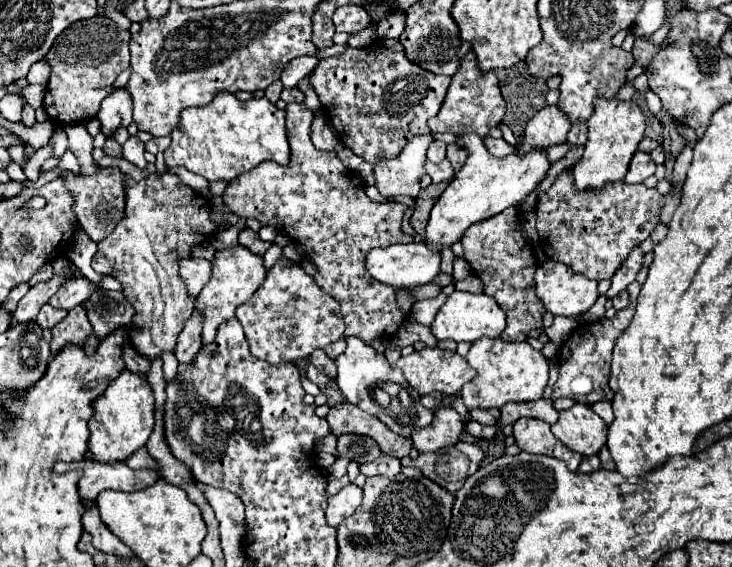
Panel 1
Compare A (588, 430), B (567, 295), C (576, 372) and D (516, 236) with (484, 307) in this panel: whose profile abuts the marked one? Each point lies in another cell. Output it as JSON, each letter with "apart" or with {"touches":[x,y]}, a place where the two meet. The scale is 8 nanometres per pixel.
{"A":"apart","B":"apart","C":"apart","D":{"touches":[500,308]}}

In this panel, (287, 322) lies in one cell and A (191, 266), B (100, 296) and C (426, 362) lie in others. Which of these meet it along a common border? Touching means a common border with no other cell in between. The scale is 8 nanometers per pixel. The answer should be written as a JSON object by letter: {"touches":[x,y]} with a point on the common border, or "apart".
{"A":"apart","B":"apart","C":"apart"}

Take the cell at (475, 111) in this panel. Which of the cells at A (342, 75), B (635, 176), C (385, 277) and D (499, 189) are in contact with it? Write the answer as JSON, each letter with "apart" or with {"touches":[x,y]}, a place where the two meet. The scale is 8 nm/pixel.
{"A":{"touches":[440,107]},"B":"apart","C":"apart","D":{"touches":[473,133]}}

